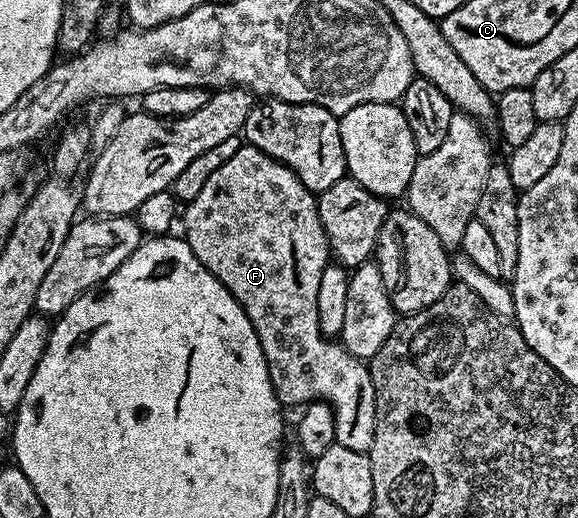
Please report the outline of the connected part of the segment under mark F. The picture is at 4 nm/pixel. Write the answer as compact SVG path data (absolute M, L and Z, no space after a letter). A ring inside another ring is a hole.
M243 146L234 156L227 158L227 162L223 162L223 166L219 166L219 170L215 170L215 174L211 174L211 179L203 185L203 190L199 190L199 194L195 194L195 198L188 201L184 208L185 232L183 231L183 239L191 246L195 258L199 258L199 262L203 262L203 266L207 266L207 270L211 270L211 274L215 274L215 278L219 278L219 282L223 282L223 286L227 286L227 290L233 295L235 302L239 302L239 306L243 306L243 314L247 314L247 318L259 338L259 346L263 350L263 358L267 362L271 386L275 390L277 401L282 406L289 406L289 404L304 406L315 400L325 401L326 404L333 407L337 443L347 446L347 450L368 453L371 442L375 442L375 422L377 421L375 386L371 382L369 365L366 361L355 358L336 339L322 334L319 326L319 278L323 278L323 270L331 262L331 253L327 234L323 230L323 222L319 222L317 196L314 192L307 190L307 186L303 186L303 182L299 182L299 178L286 164L281 164L275 158L263 154L258 148Z

